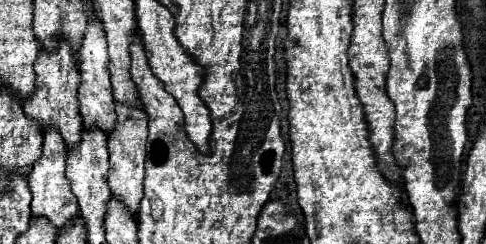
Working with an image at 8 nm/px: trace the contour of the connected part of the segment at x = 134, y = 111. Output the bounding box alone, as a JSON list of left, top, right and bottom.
[107,102,147,214]

